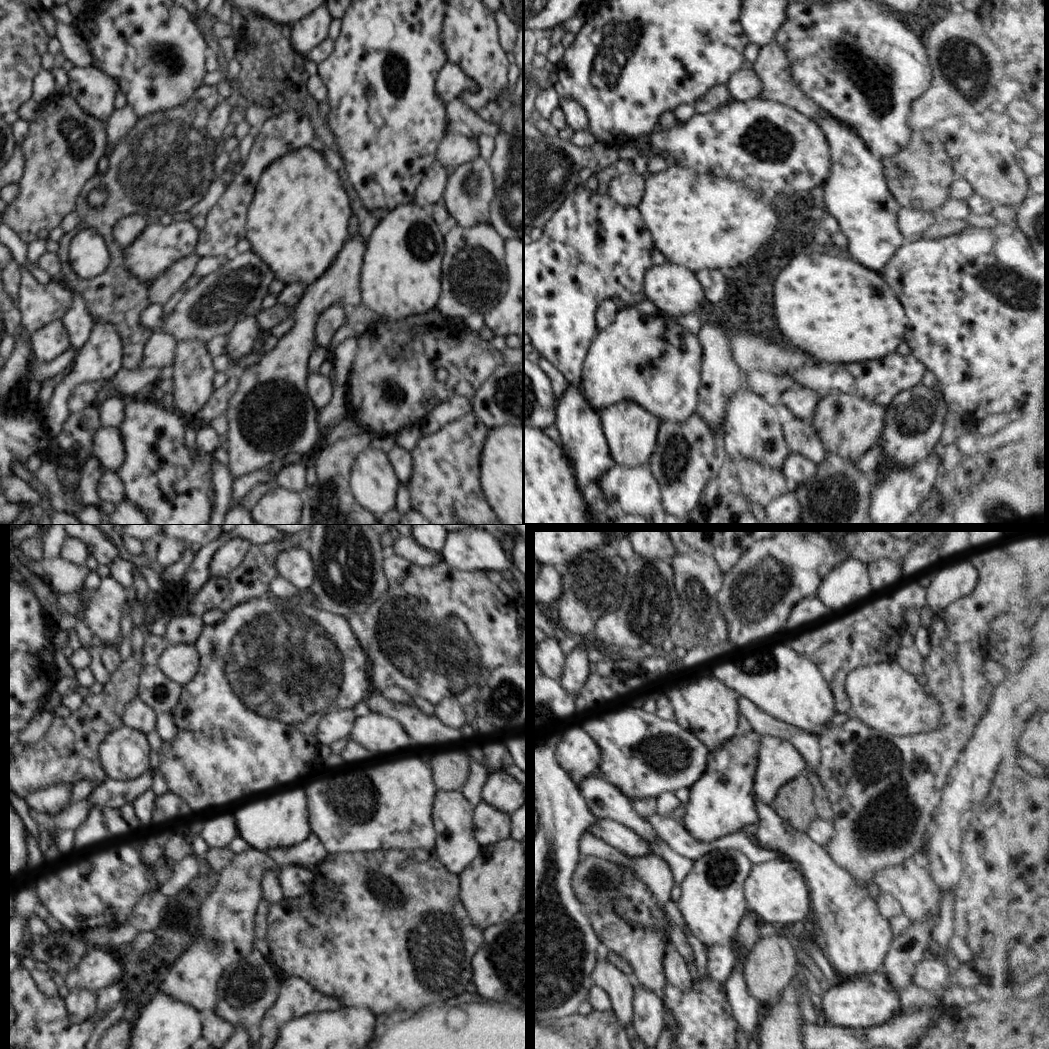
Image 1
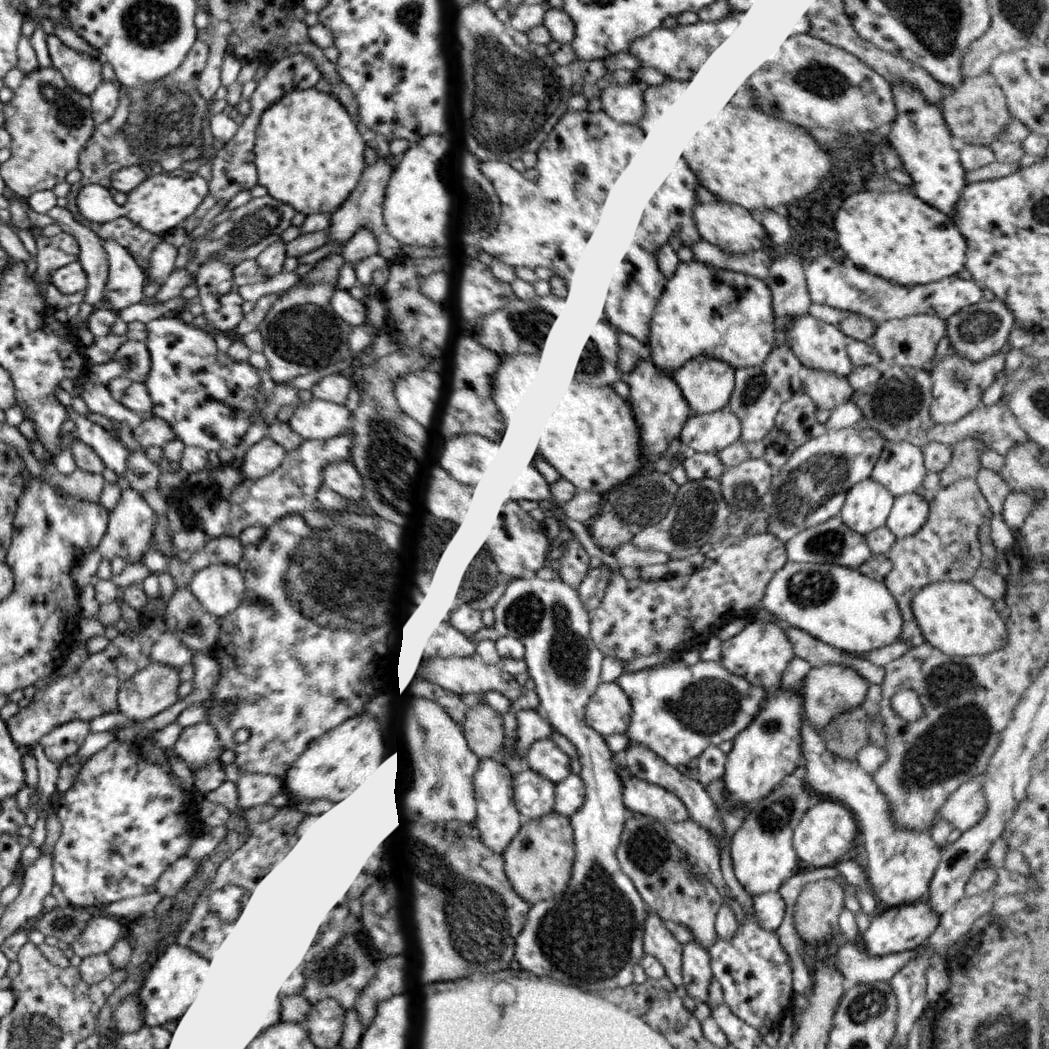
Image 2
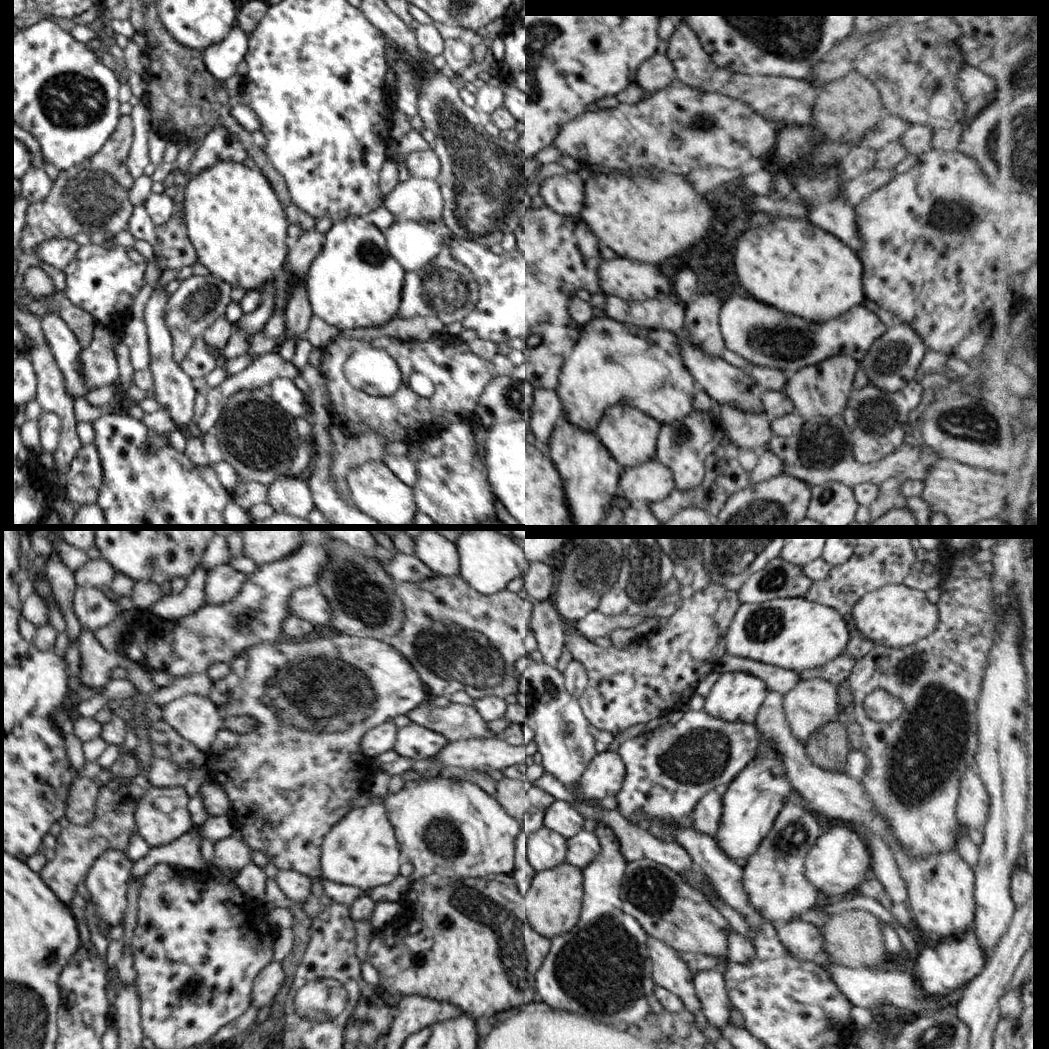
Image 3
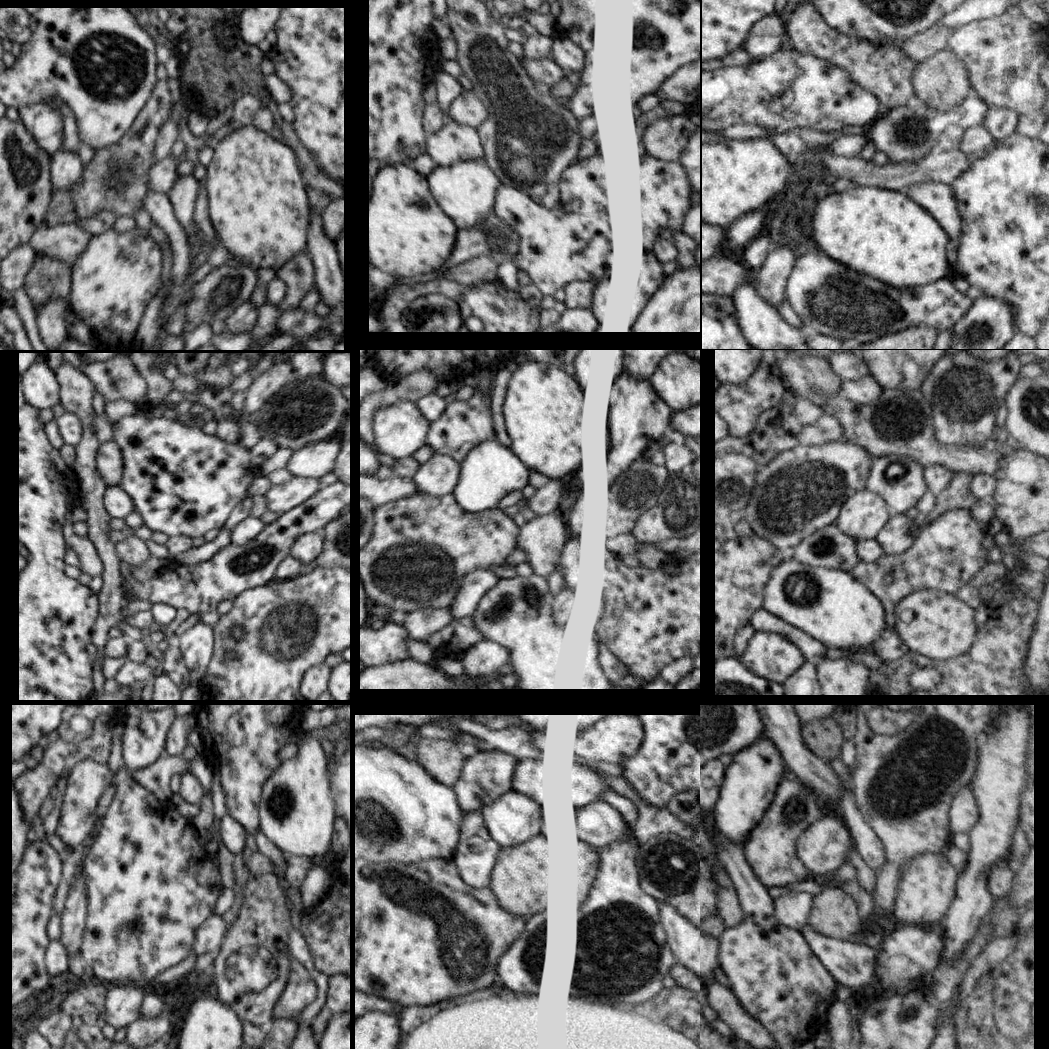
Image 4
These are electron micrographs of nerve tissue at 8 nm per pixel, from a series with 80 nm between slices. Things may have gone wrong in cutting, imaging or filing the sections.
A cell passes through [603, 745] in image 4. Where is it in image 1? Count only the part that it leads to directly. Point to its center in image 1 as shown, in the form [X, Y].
[579, 755]

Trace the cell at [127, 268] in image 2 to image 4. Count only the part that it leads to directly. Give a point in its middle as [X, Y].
[51, 317]

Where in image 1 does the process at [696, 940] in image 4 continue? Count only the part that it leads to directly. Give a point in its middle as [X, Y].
[621, 990]

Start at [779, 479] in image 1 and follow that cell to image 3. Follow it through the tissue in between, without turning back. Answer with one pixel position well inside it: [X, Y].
[747, 430]

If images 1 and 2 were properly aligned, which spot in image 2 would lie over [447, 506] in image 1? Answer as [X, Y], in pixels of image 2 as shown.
[461, 424]

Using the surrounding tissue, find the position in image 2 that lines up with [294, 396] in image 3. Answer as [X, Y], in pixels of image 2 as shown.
[350, 304]

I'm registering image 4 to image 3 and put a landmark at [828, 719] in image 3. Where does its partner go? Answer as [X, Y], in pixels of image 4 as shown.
[831, 716]

